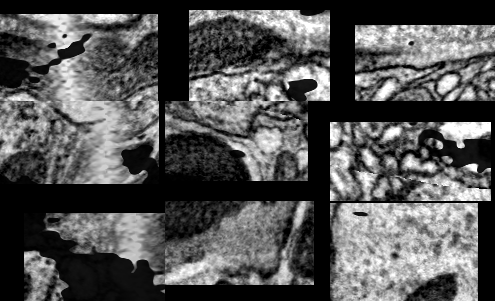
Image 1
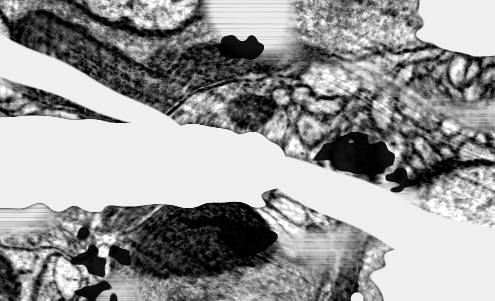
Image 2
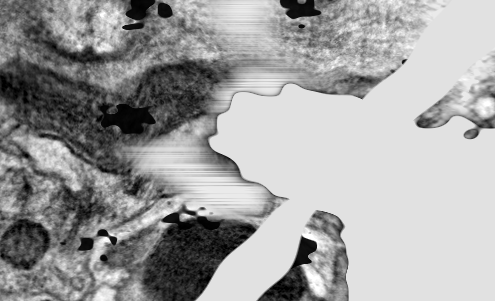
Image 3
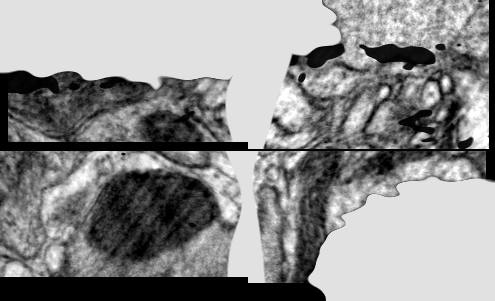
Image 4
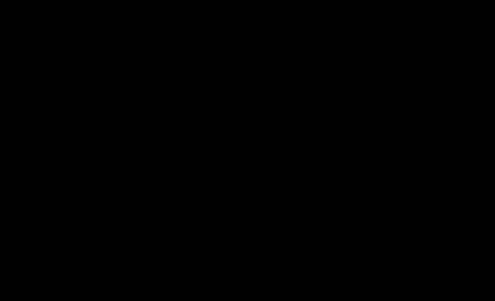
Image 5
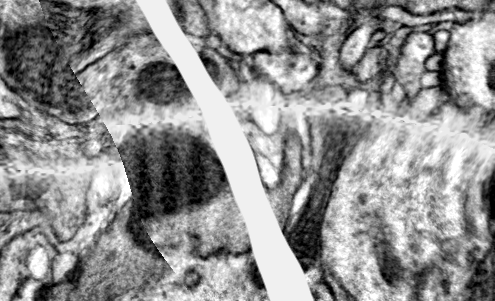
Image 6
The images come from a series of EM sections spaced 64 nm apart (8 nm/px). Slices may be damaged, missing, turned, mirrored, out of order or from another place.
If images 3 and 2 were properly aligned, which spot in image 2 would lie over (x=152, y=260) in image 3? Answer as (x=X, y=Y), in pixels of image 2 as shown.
(x=148, y=223)

